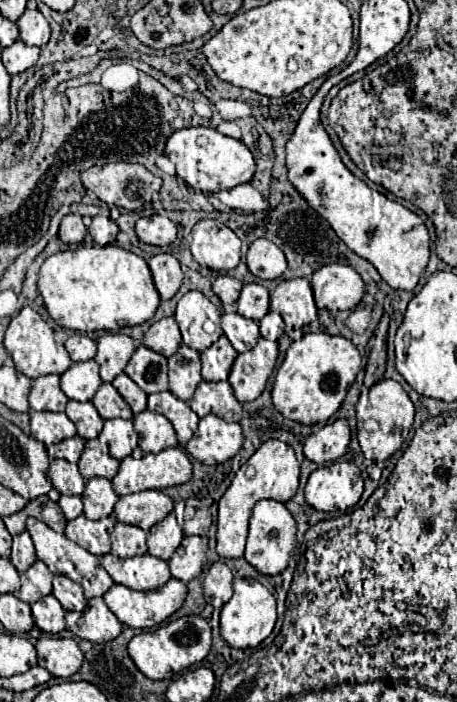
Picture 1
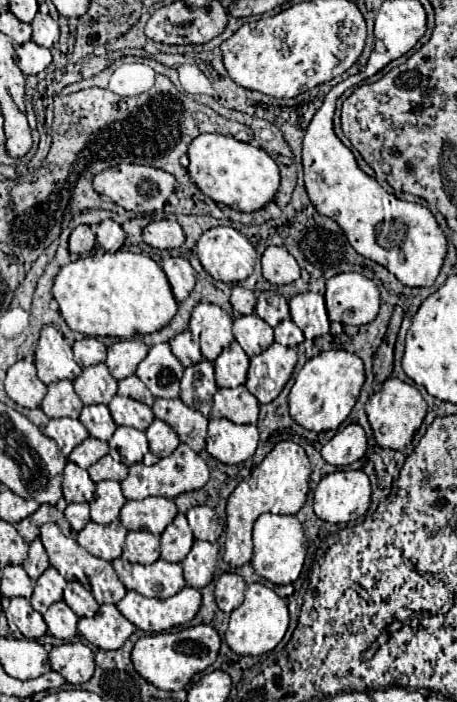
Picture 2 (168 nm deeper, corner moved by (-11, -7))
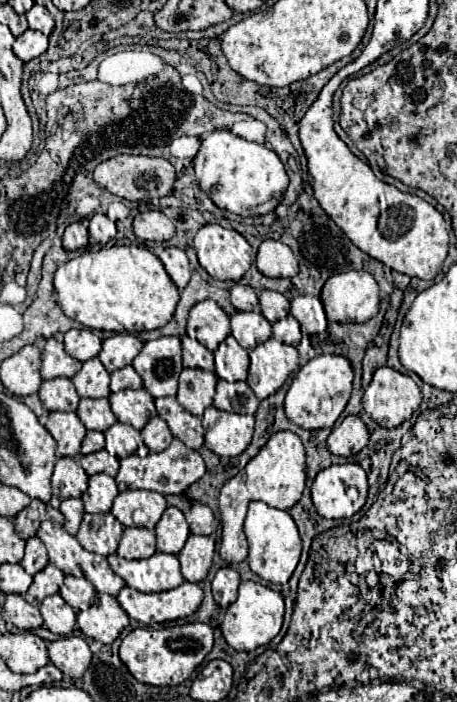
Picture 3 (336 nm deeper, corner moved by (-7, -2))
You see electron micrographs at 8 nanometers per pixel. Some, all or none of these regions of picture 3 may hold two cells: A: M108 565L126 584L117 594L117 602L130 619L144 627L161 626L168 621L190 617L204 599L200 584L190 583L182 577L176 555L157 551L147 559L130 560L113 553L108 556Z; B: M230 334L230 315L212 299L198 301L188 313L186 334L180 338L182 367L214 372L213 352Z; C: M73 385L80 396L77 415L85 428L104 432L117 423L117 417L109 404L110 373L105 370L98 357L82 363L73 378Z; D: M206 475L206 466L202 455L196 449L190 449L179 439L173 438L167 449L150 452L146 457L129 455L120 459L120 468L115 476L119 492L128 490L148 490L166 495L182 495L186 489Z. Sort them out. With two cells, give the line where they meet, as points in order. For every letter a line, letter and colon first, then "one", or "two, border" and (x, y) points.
A: two, border (183, 579), (173, 588), (157, 592), (143, 592), (132, 586), (126, 586)
B: two, border (186, 335), (196, 338), (212, 352)
C: two, border (80, 398), (94, 398), (107, 398)
D: one

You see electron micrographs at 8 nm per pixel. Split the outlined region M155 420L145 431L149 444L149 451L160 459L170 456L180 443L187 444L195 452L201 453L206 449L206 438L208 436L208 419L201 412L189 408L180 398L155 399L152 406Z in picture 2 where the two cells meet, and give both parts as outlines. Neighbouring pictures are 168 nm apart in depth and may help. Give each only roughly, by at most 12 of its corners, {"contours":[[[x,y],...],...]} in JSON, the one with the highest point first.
{"contours":[[[180,398],[155,399],[153,415],[182,444],[206,449],[208,419]],[[157,419],[145,434],[149,451],[160,459],[180,444],[175,430]]]}

